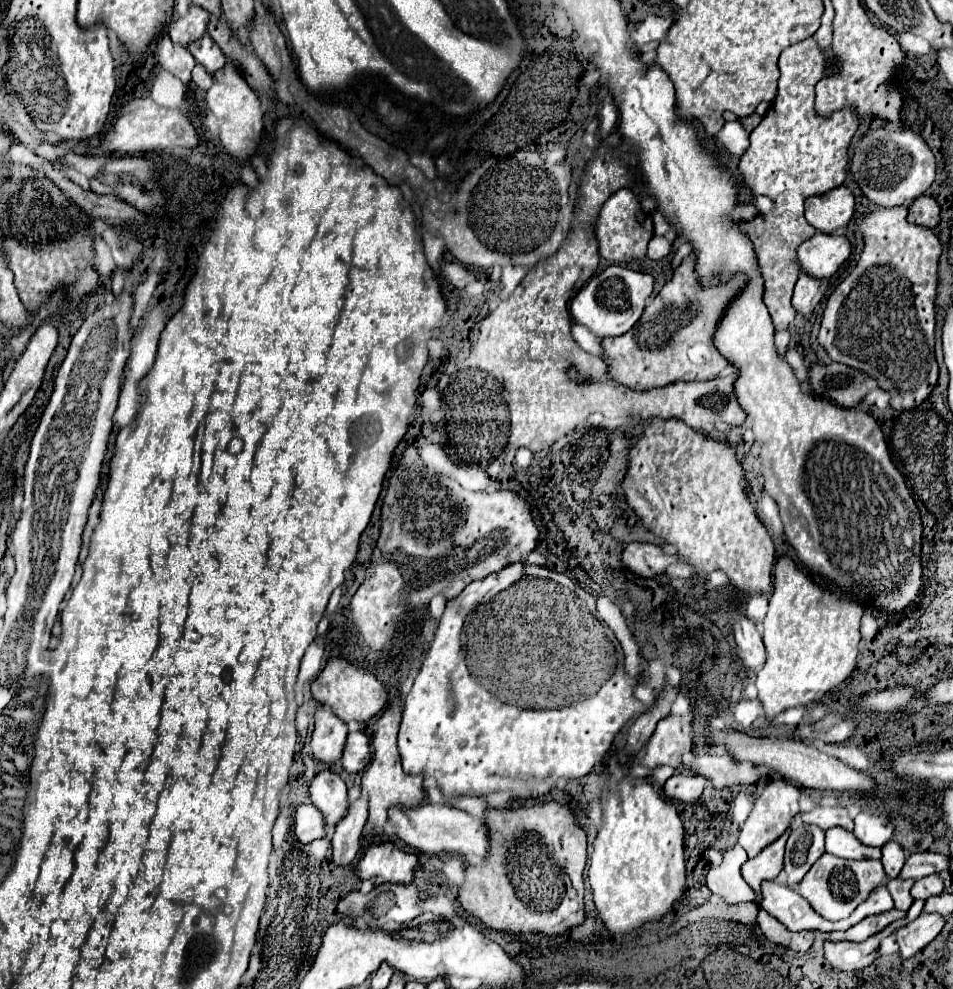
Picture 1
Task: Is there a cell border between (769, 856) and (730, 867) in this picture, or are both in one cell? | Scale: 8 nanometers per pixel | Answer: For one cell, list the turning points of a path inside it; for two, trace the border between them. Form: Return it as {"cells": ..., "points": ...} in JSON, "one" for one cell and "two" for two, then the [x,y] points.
{"cells":"two","points":[[749,858],[746,861],[746,863],[742,865],[741,874],[742,877],[746,880],[746,883],[749,883],[750,887],[754,889],[755,902]]}

